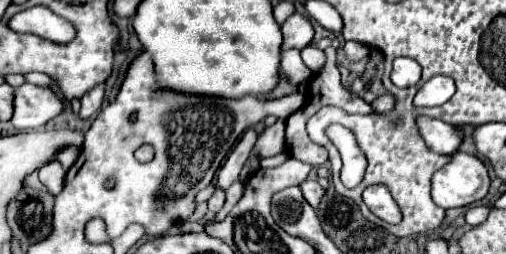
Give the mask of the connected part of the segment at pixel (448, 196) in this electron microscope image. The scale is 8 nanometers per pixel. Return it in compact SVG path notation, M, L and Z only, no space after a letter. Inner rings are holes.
M461 151L453 153L451 161L433 175L433 199L445 209L471 205L483 199L487 189L489 175L483 161ZM455 167L461 171L461 175L455 175Z

